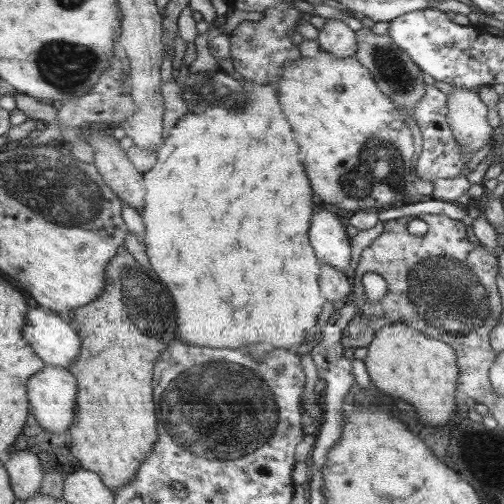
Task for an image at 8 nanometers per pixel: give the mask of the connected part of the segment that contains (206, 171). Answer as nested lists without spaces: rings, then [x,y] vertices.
[[[243,80],[241,84],[247,90],[247,100],[243,108],[239,108],[237,112],[231,112],[231,110],[225,110],[226,106],[222,104],[207,108],[203,112],[188,112],[178,118],[167,138],[159,145],[156,163],[143,174],[145,192],[141,221],[145,227],[145,238],[143,238],[145,253],[155,274],[153,281],[160,283],[161,280],[169,288],[169,292],[173,292],[173,300],[171,295],[165,295],[165,298],[161,300],[171,300],[171,303],[177,306],[177,324],[181,324],[181,336],[177,336],[179,342],[189,345],[205,344],[208,348],[239,348],[245,344],[263,342],[263,344],[269,344],[271,349],[291,350],[299,346],[299,342],[305,340],[307,328],[315,326],[315,318],[323,306],[320,288],[317,288],[319,264],[317,264],[316,256],[313,256],[311,246],[307,244],[307,228],[309,228],[309,218],[313,212],[313,200],[311,200],[313,196],[309,190],[309,180],[305,178],[303,166],[297,158],[299,148],[293,140],[293,132],[289,124],[285,122],[283,112],[279,110],[275,88],[273,86],[249,86],[253,82],[243,82]]]

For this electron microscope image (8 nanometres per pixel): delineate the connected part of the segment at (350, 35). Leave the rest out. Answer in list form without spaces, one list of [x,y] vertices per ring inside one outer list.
[[[325,19],[323,27],[318,30],[316,38],[318,50],[331,53],[336,57],[347,57],[355,54],[356,36],[345,23],[338,19]]]

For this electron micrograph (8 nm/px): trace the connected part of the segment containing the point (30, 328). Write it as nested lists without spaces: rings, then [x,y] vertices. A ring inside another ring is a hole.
[[[43,306],[29,308],[25,340],[46,365],[71,368],[83,348],[82,338],[65,316]]]

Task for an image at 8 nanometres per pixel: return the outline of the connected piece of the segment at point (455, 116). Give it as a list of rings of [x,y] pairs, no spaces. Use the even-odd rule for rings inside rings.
[[[452,89],[448,95],[448,124],[465,158],[488,148],[493,128],[486,119],[487,107],[477,92]]]

